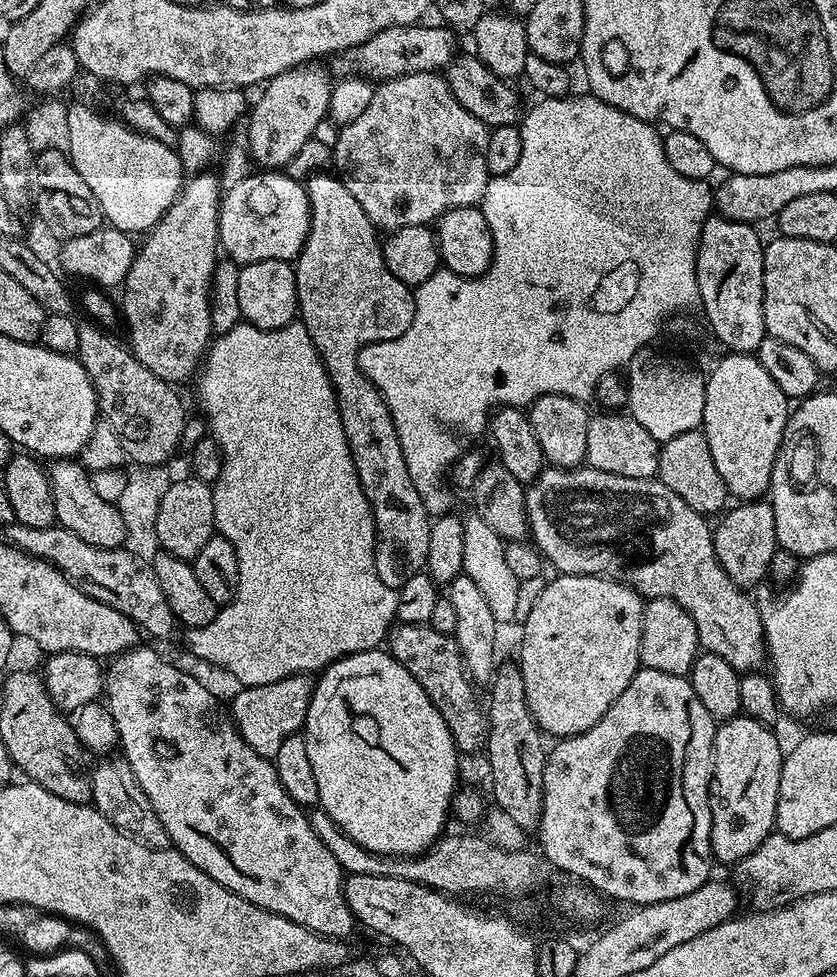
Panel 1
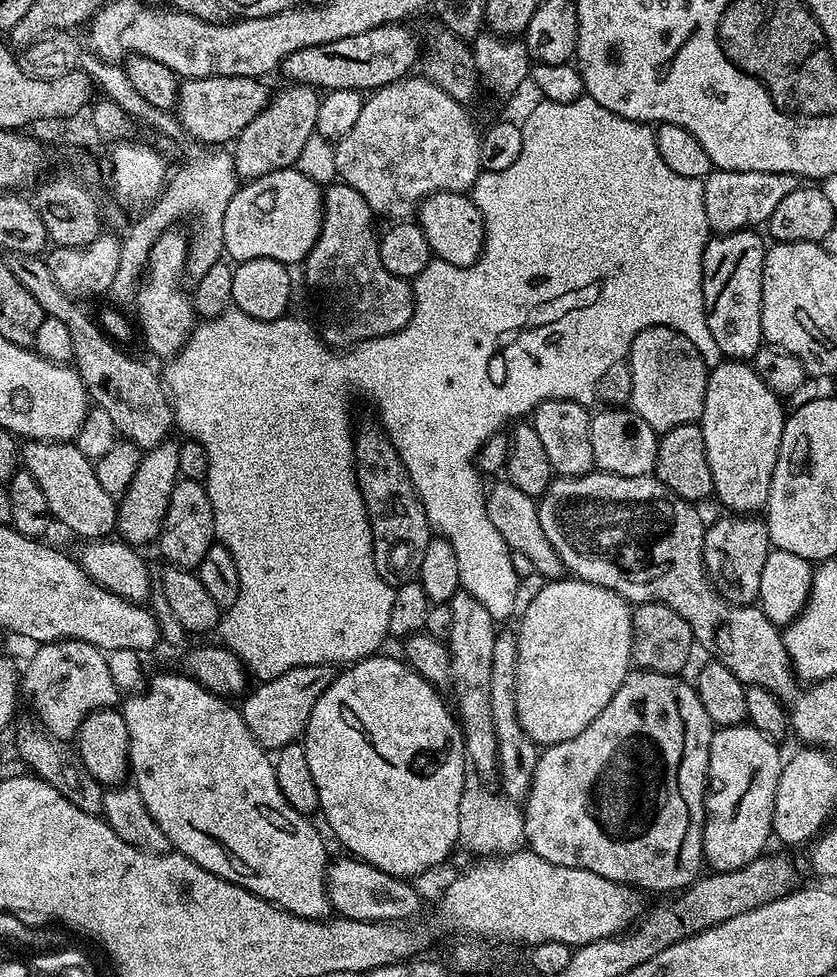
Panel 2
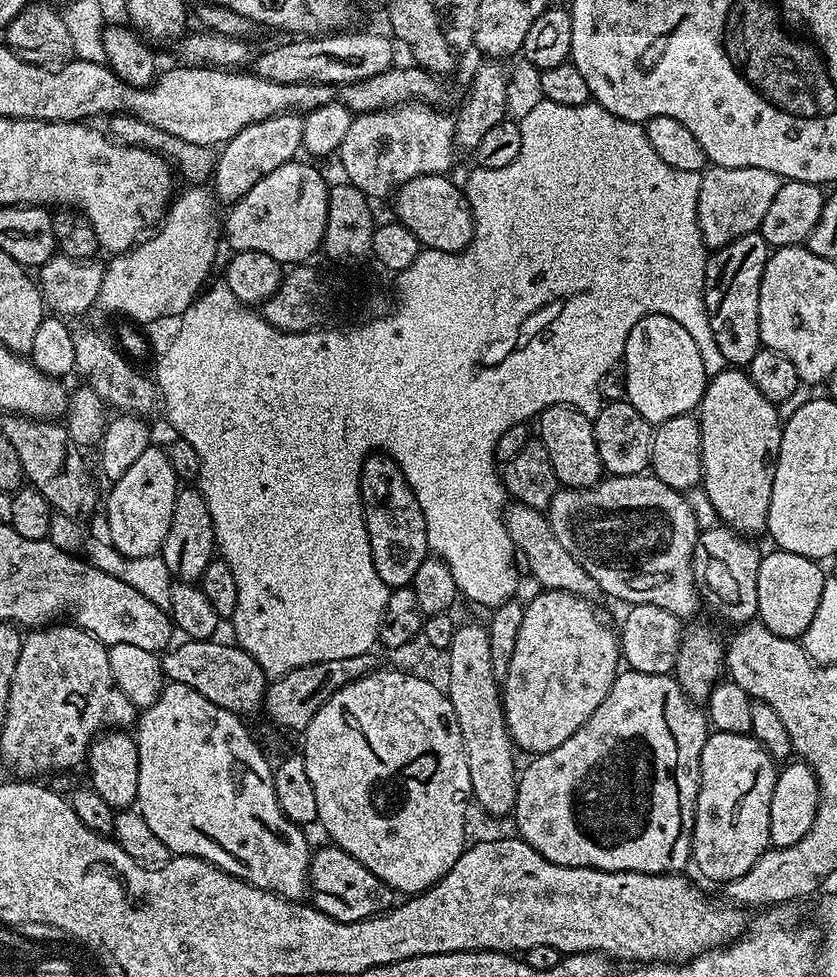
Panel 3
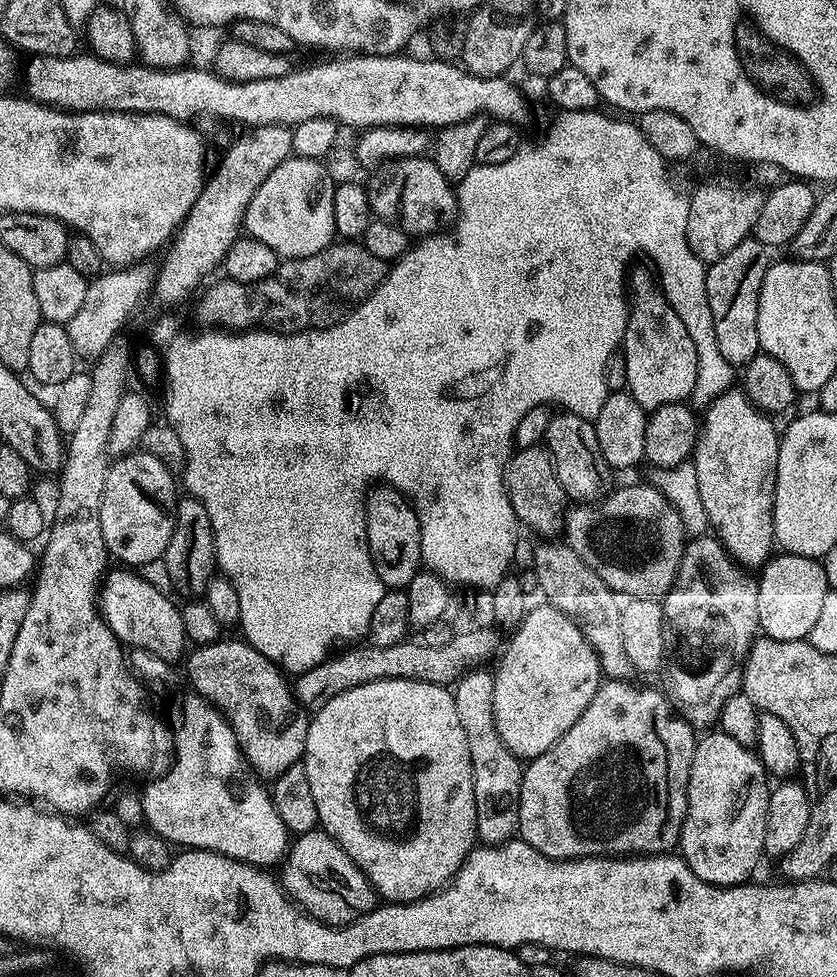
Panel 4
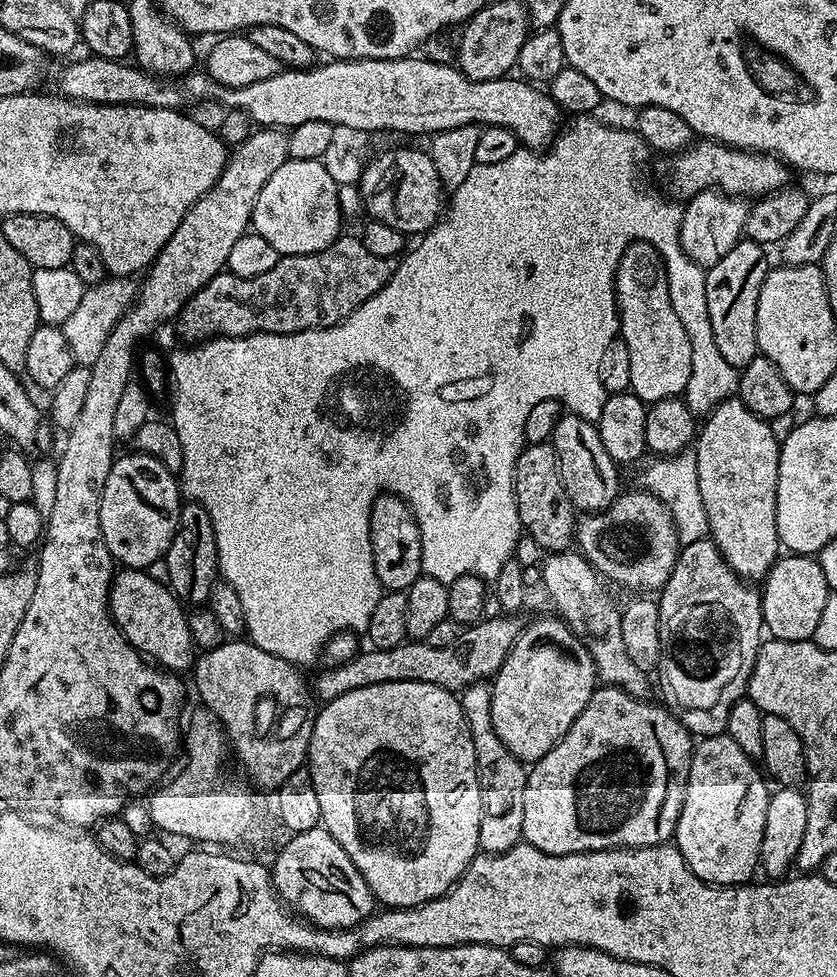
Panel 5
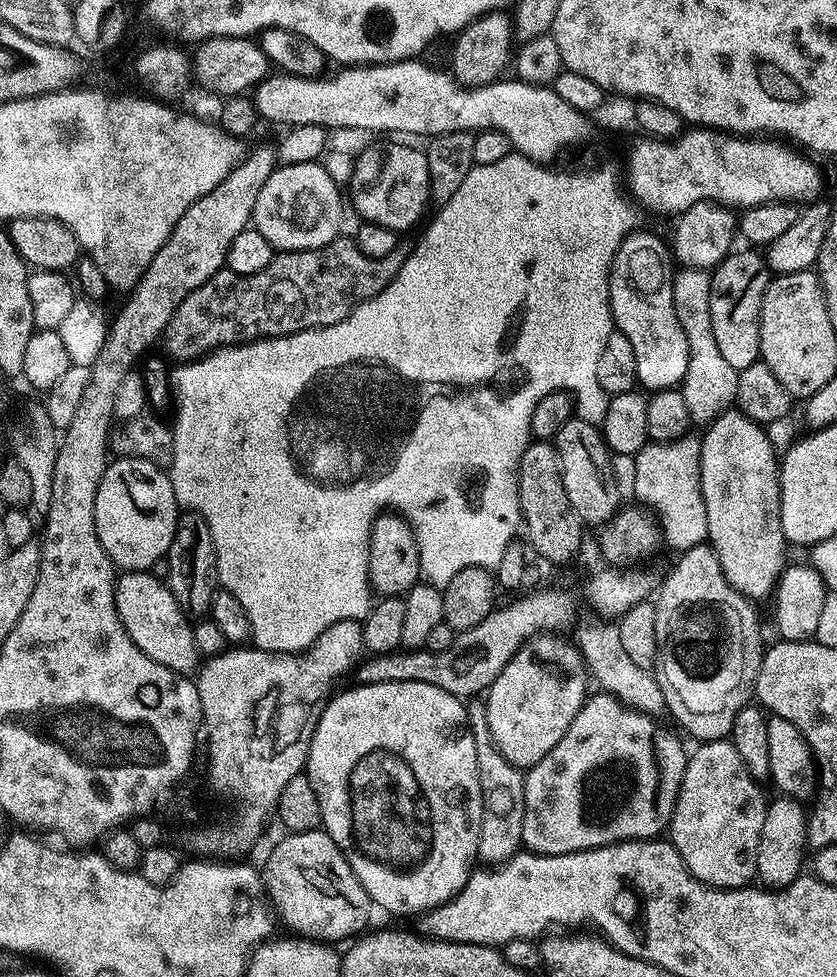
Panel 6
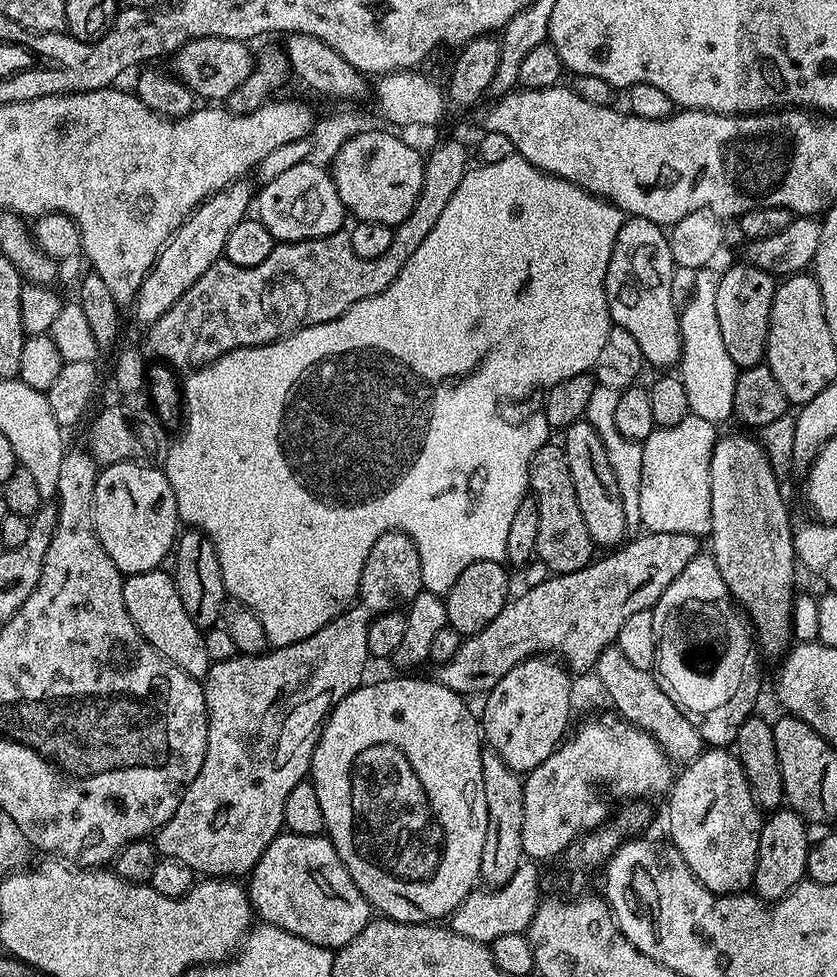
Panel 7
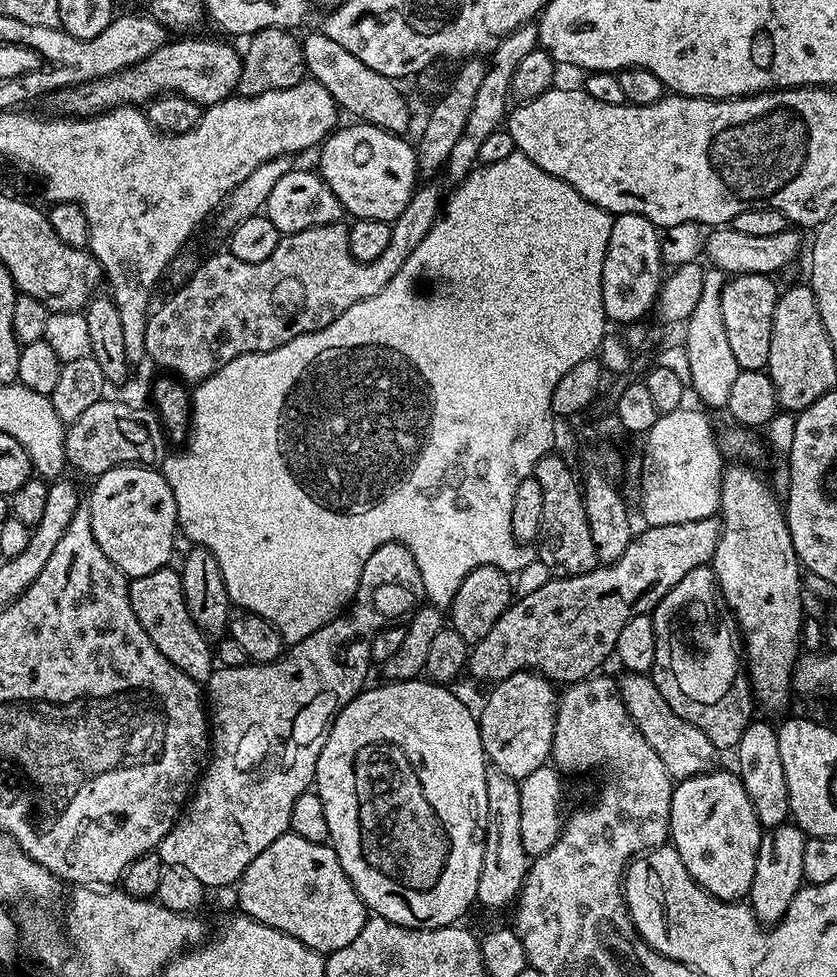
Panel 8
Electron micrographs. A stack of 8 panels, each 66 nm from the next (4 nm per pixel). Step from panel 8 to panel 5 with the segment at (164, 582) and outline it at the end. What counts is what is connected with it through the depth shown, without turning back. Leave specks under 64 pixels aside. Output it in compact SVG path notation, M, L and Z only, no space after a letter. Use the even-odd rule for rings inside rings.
M139 568L117 571L112 577L108 607L121 634L132 643L137 652L151 658L161 669L184 674L194 664L194 645L188 625L189 613L185 605L163 583L160 585L154 577L148 575L152 574Z

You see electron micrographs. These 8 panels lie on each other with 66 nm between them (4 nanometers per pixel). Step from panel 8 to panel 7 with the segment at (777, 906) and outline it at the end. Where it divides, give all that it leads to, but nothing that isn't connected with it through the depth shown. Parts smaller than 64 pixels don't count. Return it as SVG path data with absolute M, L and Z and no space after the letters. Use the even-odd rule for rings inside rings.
M784 806L773 811L772 816L763 821L760 826L760 841L758 842L758 858L754 870L755 895L765 902L775 902L784 897L795 884L805 879L808 870L808 828L803 816L791 808Z

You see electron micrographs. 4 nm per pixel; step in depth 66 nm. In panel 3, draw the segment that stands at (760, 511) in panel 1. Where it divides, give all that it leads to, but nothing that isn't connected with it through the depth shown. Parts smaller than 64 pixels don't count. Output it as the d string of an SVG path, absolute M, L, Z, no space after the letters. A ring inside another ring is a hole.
M715 526L697 536L692 555L692 573L701 601L707 607L709 604L722 619L733 620L736 626L757 619L758 570L762 552L752 544L755 543L751 539L741 538L731 528Z

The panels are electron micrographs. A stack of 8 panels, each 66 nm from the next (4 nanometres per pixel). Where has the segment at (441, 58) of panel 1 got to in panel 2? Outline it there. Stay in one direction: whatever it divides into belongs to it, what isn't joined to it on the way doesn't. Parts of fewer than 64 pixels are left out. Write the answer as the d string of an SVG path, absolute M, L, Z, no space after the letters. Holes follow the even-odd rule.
M403 23L383 24L374 30L366 30L362 34L354 34L350 38L338 38L334 42L326 42L318 46L310 46L298 50L285 58L282 72L289 76L289 81L298 84L307 84L309 88L332 91L356 91L361 94L369 90L384 88L393 84L395 80L405 79L417 67L422 56L422 44L410 29L404 28Z

